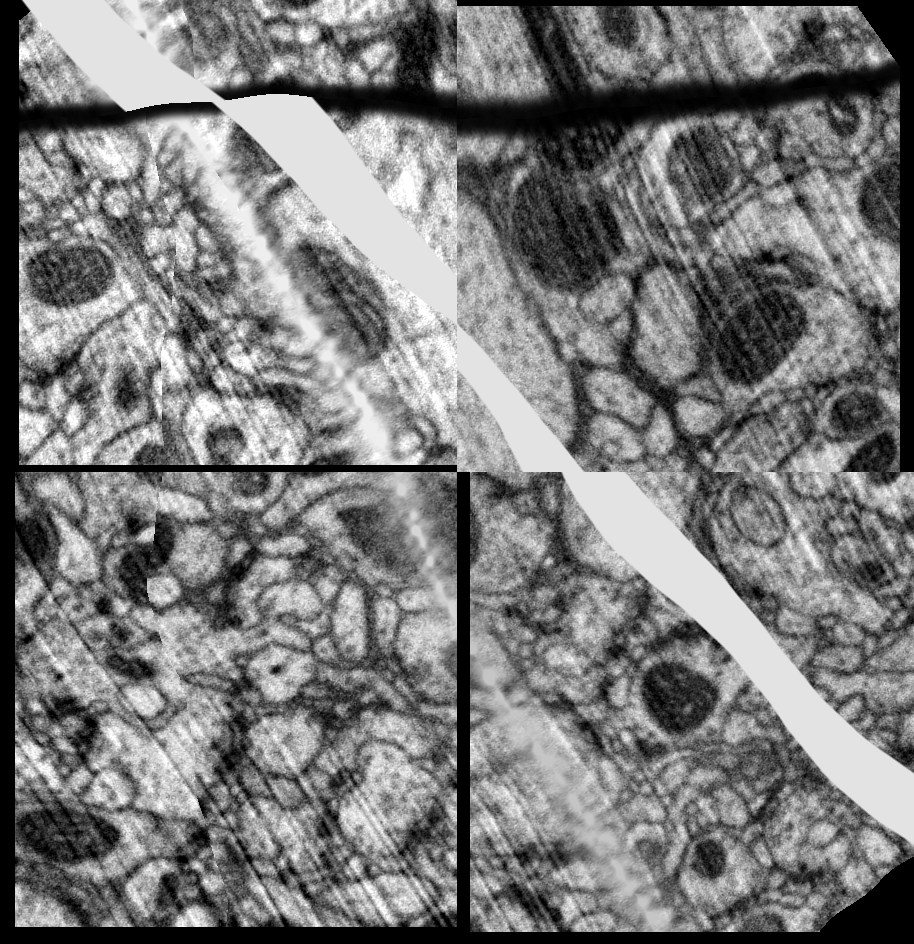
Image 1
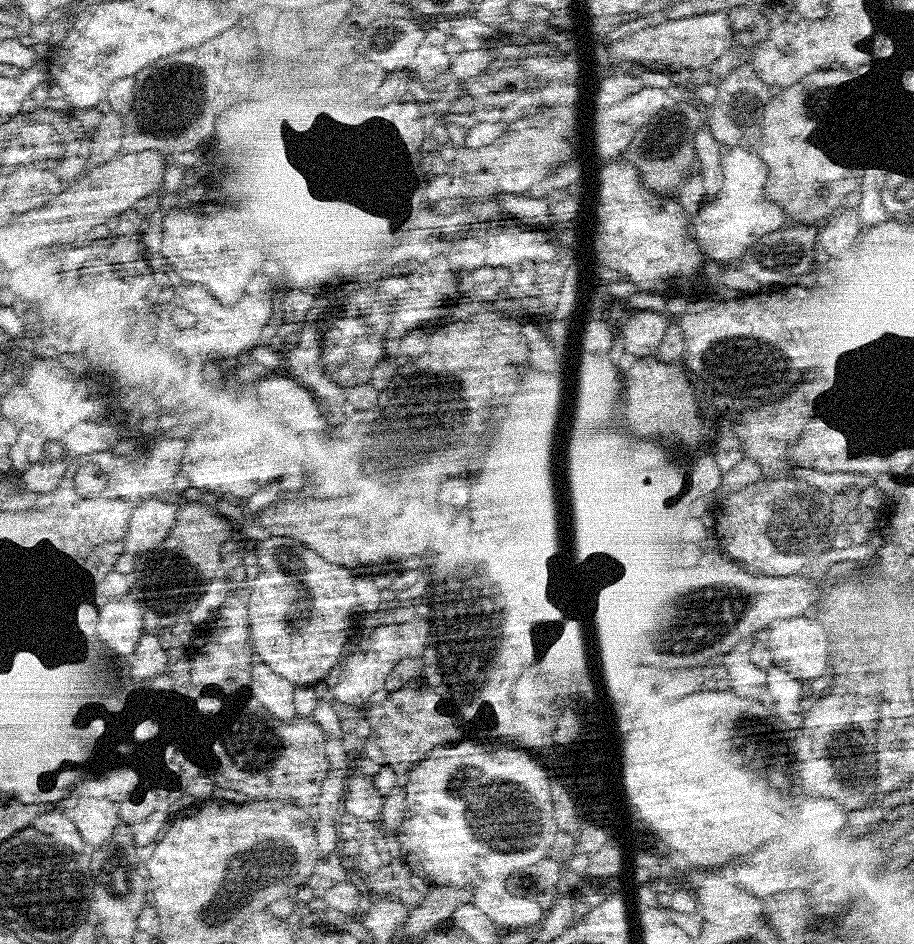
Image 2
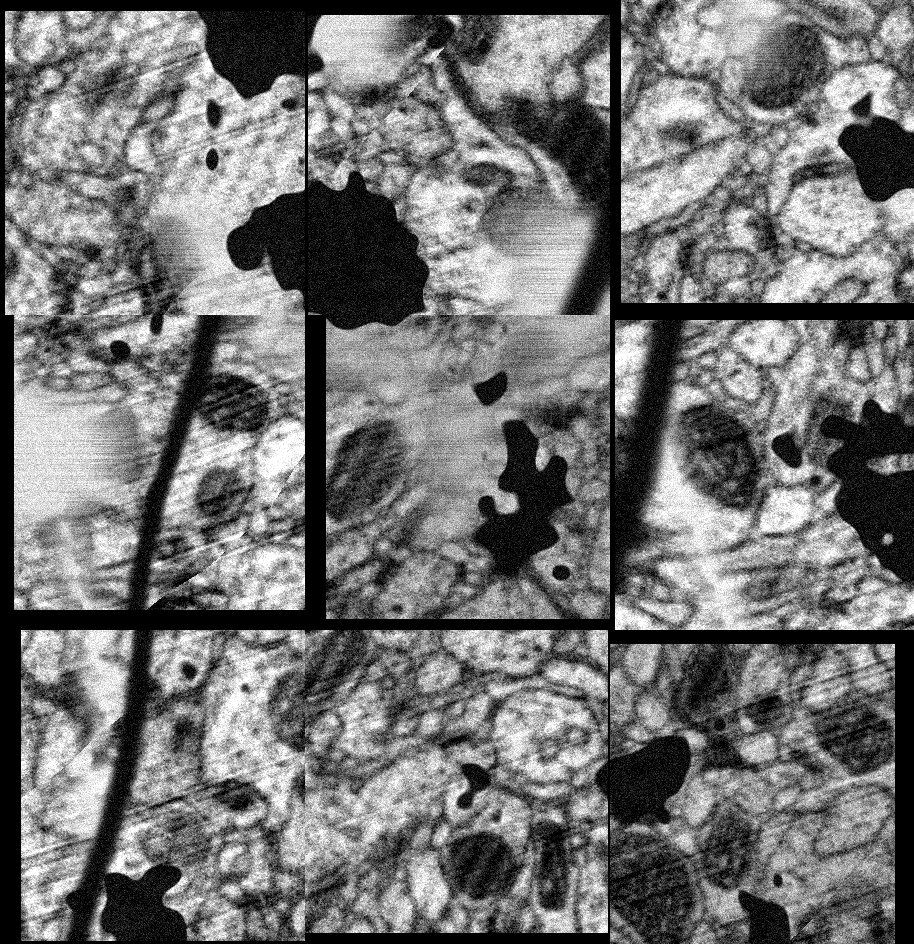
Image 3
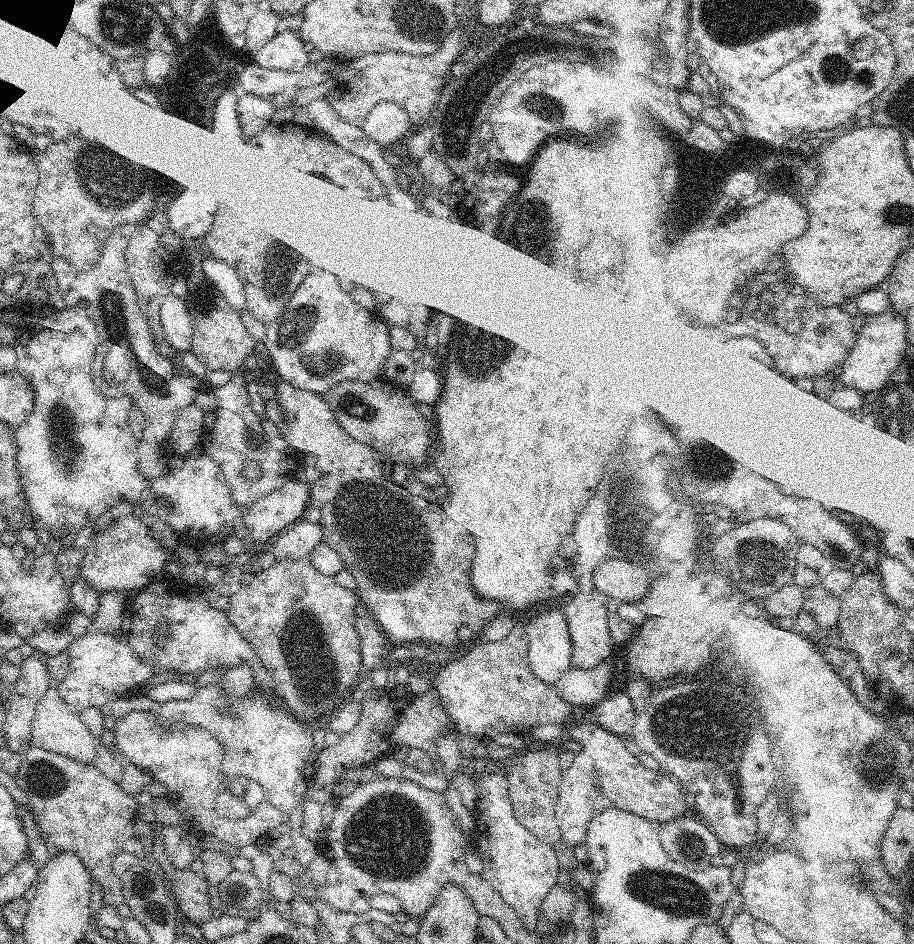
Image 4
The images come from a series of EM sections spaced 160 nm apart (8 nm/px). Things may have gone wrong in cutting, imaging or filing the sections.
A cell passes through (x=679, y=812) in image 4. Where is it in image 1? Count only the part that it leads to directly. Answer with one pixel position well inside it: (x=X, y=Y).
(x=798, y=573)

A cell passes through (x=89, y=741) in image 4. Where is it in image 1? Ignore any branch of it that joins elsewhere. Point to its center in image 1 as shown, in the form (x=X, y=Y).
(x=395, y=899)

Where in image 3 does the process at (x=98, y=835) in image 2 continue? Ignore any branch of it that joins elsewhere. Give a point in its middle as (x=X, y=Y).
(x=697, y=806)

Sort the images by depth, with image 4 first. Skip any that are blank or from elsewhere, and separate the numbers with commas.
4, 1, 2, 3

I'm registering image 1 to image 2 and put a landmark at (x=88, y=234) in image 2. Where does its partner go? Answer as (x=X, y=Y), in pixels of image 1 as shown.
(x=296, y=881)

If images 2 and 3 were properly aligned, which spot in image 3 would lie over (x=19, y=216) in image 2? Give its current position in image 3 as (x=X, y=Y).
(x=639, y=173)

